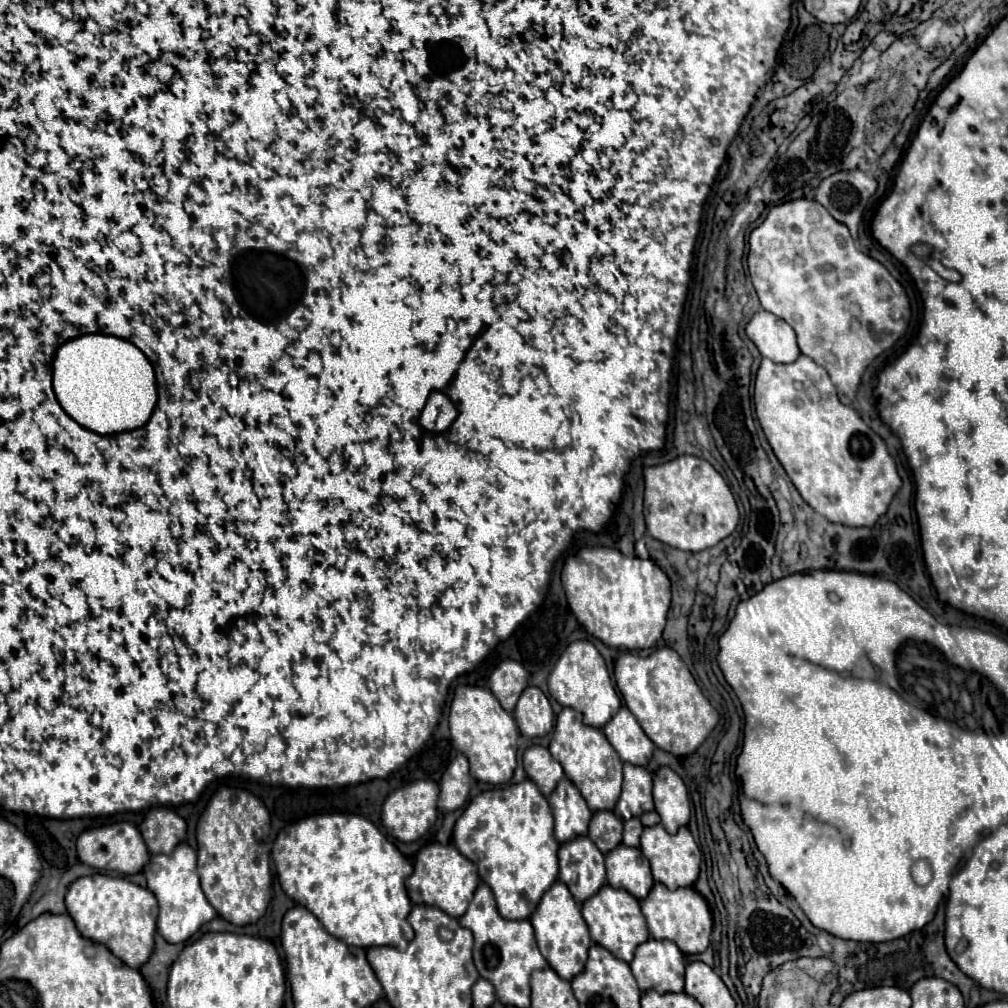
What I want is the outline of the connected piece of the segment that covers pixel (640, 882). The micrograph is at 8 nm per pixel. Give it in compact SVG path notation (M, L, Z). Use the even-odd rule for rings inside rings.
M619 845L605 855L607 883L629 891L635 899L645 899L653 887L651 867L641 849Z

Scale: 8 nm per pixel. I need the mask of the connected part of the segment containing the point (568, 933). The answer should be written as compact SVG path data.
M555 881L551 885L551 889L541 897L541 901L539 901L539 905L529 921L535 929L535 937L537 937L537 945L539 945L541 955L549 961L551 969L559 977L571 981L573 977L583 973L585 961L587 961L587 949L591 945L591 937L589 937L587 923L581 915L581 905L571 897L569 889L561 881Z

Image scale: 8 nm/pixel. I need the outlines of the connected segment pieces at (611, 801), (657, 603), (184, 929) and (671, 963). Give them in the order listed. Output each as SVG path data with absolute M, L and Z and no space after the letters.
M565 707L557 717L549 751L555 759L559 759L561 767L565 769L565 777L571 779L575 787L579 787L591 811L613 811L619 799L623 763L601 729L587 727L575 709Z
M585 547L579 553L567 557L561 571L561 583L575 619L607 647L649 649L661 639L671 603L671 589L667 575L651 559L625 557L621 551L609 547Z
M181 843L171 855L151 855L151 861L143 873L147 879L147 889L157 897L159 905L157 933L167 943L177 945L189 941L205 923L217 917L215 909L201 891L197 875L197 853L189 845Z
M649 939L637 947L631 971L641 995L651 989L657 993L679 993L685 985L685 955L671 941Z

